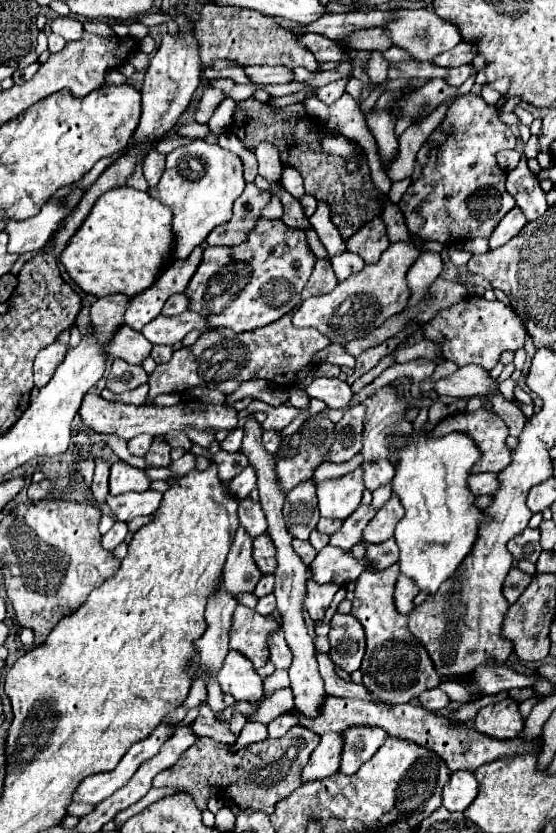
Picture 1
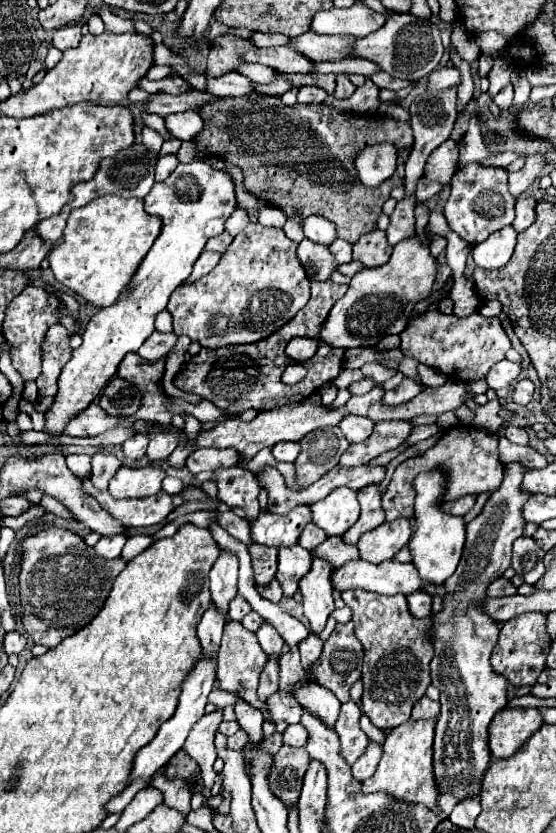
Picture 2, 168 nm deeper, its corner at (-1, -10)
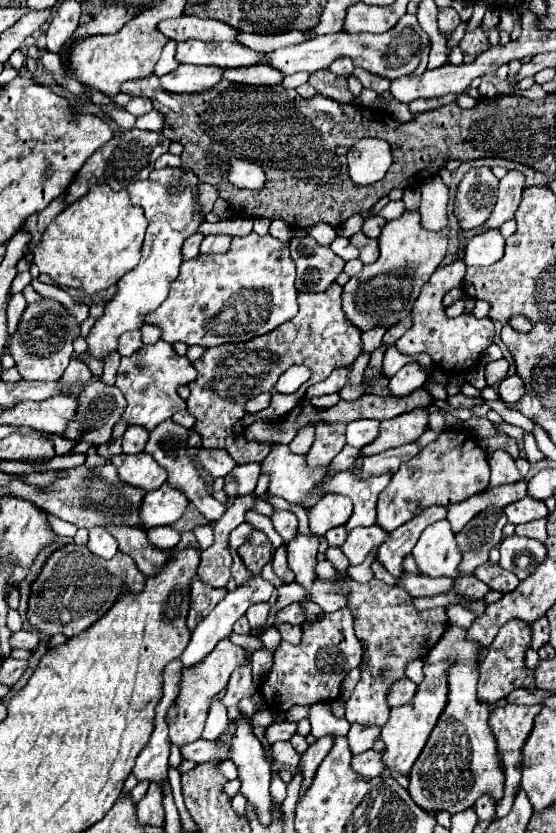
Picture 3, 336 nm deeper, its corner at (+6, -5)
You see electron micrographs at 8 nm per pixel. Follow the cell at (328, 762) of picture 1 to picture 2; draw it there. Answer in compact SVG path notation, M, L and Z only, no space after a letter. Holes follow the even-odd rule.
M348 701L340 707L340 717L336 721L336 733L340 735L342 755L352 765L370 745L370 739L360 729L360 707L354 701Z

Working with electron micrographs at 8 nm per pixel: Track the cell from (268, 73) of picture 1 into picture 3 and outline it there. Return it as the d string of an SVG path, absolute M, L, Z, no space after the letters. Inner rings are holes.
M181 64L177 70L161 76L161 86L169 92L201 92L209 90L223 78L225 70L217 70L217 66L191 66Z

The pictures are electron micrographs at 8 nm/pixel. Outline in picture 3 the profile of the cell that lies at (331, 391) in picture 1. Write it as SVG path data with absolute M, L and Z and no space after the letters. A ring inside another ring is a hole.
M357 420L349 422L345 428L347 444L353 448L363 448L365 444L373 442L379 432L379 422L377 420Z

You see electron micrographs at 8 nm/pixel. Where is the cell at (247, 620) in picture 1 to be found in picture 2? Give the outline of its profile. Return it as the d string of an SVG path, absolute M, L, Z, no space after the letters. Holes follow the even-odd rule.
M228 621L226 627L224 627L220 651L218 651L218 683L220 683L220 689L228 691L228 693L238 693L246 703L250 703L254 709L262 711L264 721L270 719L270 713L268 713L268 705L258 699L256 689L258 689L258 675L260 675L266 661L268 661L268 657L262 651L262 647L258 645L256 635L252 631L248 633L238 621Z

